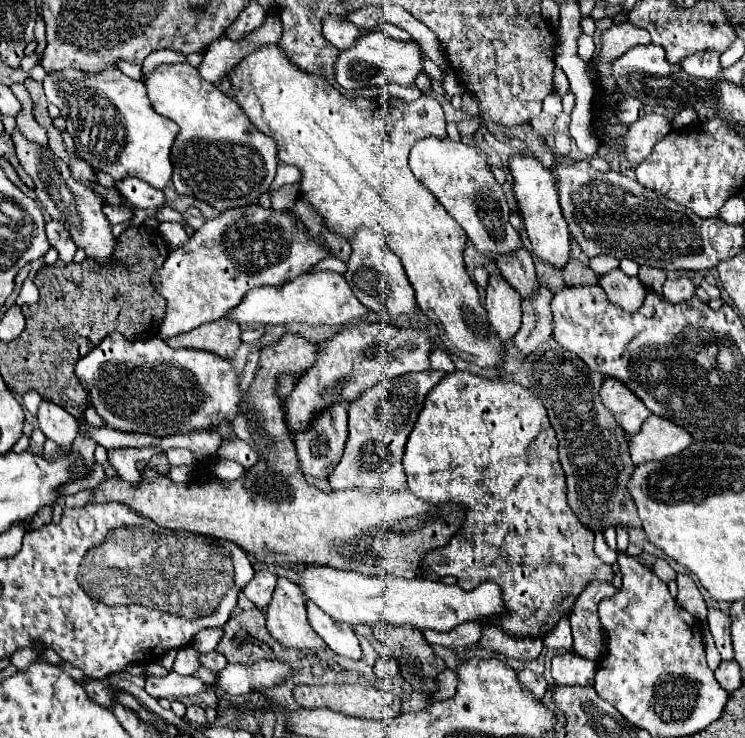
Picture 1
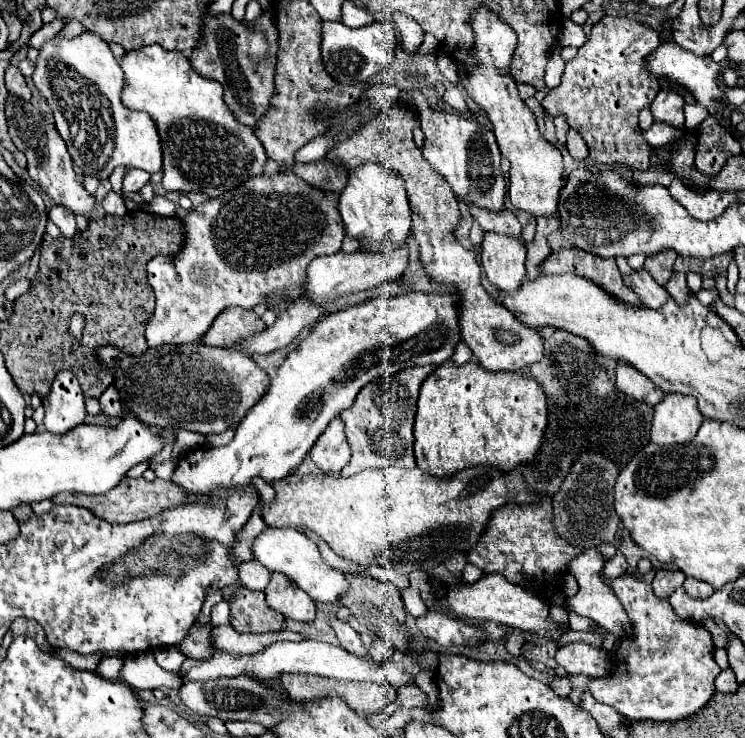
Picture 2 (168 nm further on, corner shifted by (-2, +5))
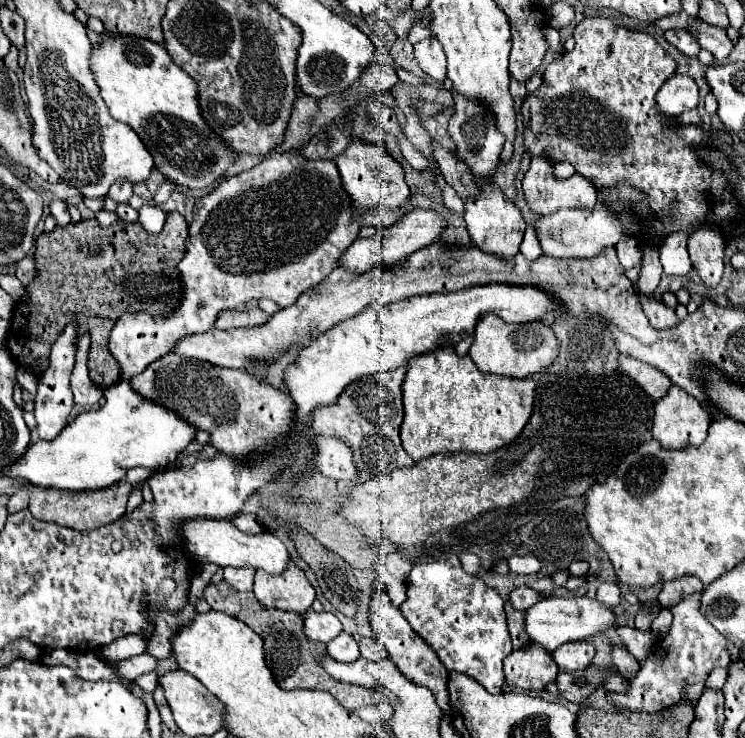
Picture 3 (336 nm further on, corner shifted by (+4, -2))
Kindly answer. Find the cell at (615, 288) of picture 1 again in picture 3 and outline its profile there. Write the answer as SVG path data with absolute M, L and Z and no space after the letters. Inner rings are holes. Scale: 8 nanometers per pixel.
M638 293L638 297L640 297L644 313L650 319L652 327L668 329L668 327L678 325L678 317L674 315L674 309L668 309L660 299L654 299L654 297L644 295L644 293Z

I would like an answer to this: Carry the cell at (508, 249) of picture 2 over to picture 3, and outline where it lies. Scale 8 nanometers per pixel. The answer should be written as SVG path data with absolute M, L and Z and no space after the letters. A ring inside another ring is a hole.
M494 179L492 181L480 181L478 187L480 187L478 201L468 199L464 203L464 207L466 207L464 221L468 225L472 245L476 245L478 249L482 249L490 255L502 255L502 259L514 259L514 255L520 253L522 235L526 229L526 223L522 219L522 211L504 199L504 195L500 193Z

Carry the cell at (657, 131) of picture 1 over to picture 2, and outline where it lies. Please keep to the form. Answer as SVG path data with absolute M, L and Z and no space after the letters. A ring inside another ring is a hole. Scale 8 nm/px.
M670 88L660 90L650 108L656 122L668 122L678 128L684 126L684 112L682 112L684 98L676 90L670 90Z

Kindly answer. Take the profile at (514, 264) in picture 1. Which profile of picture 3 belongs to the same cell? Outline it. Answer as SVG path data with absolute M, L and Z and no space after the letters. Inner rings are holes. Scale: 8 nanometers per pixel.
M434 147L434 159L440 165L446 183L462 197L462 201L466 201L466 195L474 195L474 191L478 191L478 187L474 187L474 179L468 167L458 161L448 149Z

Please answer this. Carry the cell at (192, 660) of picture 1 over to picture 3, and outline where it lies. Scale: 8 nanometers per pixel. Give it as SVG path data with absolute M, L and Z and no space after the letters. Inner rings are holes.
M142 653L142 655L136 655L136 657L132 657L132 659L120 661L120 663L116 663L114 667L120 671L122 677L126 677L126 679L136 679L136 677L140 677L140 675L144 675L144 673L156 671L158 659L152 657L150 653Z

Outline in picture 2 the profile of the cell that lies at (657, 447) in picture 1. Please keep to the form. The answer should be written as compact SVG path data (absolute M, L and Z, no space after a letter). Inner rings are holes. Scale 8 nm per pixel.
M666 394L654 408L652 442L682 444L696 436L704 416L698 410L696 398L688 394Z

